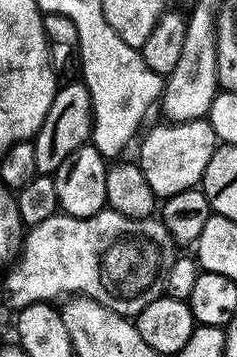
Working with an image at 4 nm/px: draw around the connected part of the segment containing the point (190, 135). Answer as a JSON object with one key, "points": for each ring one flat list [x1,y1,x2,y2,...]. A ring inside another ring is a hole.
{"points":[[209,120,183,121,168,123,160,129,154,129,146,138,143,136,142,150,137,160,144,171,144,179,148,179,148,187,152,187,155,198,165,199,185,189,193,189,204,175,204,167,208,167,208,159,212,159,212,151,220,142,214,134]]}

